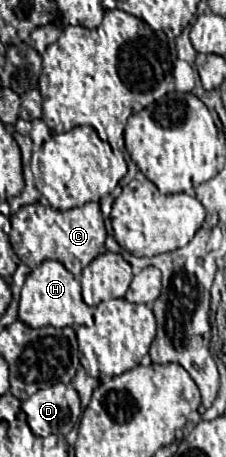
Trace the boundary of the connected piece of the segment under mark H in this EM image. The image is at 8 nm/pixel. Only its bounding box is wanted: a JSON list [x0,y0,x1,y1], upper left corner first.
[19,261,93,327]

